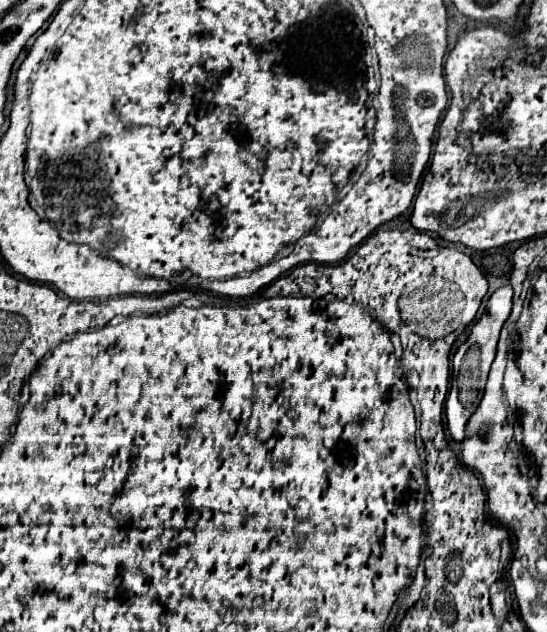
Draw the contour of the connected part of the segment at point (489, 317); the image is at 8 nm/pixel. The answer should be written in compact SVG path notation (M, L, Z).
M502 286L490 296L484 314L472 326L468 338L464 340L464 344L460 344L460 348L456 350L456 354L452 358L452 380L450 380L450 390L446 396L446 422L448 422L450 434L456 442L466 438L466 420L476 410L476 406L484 394L490 364L496 356L498 336L500 336L504 322L510 316L510 310L512 310L512 286Z

